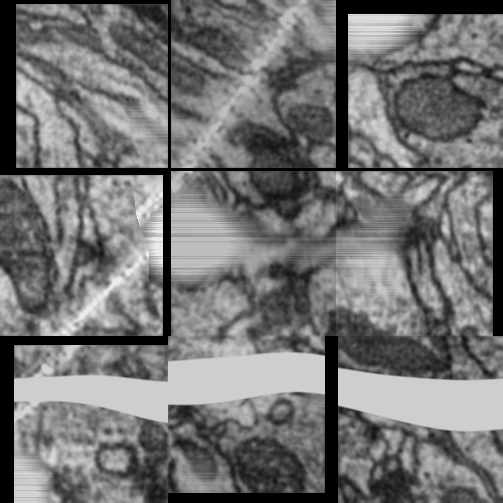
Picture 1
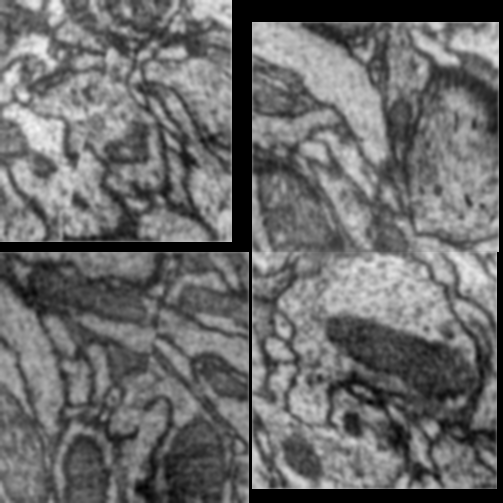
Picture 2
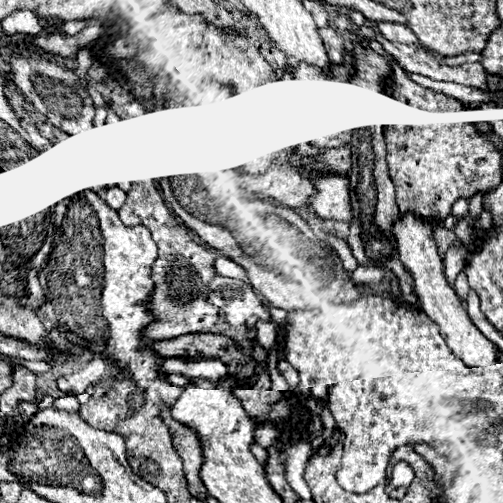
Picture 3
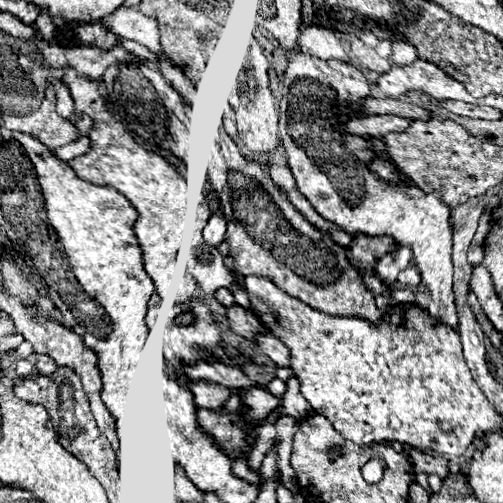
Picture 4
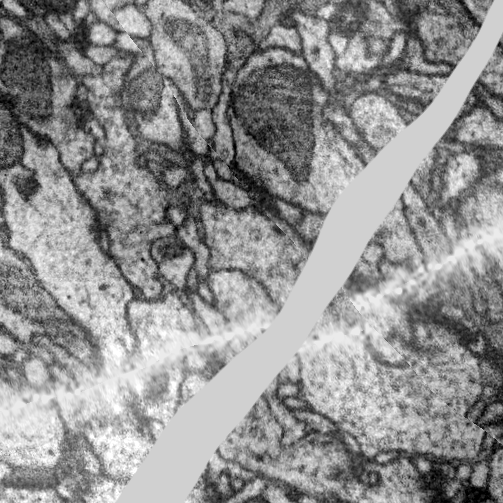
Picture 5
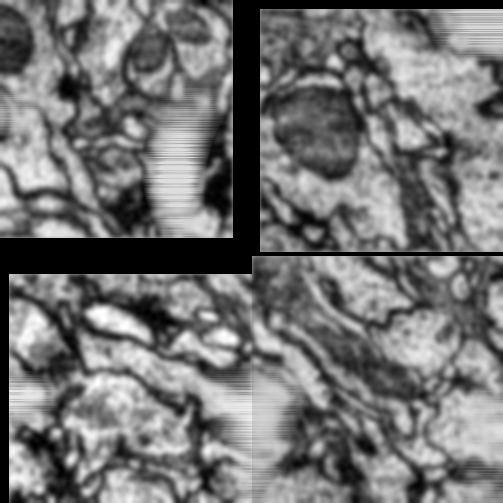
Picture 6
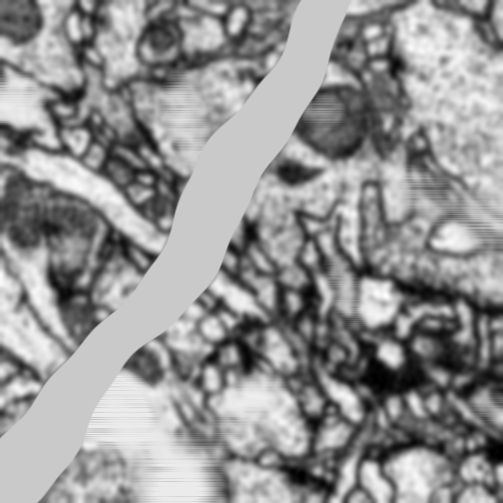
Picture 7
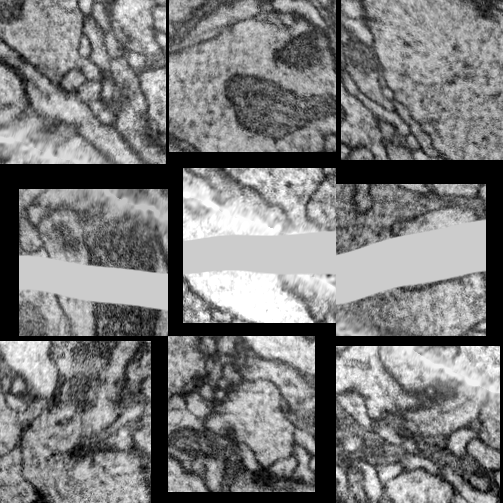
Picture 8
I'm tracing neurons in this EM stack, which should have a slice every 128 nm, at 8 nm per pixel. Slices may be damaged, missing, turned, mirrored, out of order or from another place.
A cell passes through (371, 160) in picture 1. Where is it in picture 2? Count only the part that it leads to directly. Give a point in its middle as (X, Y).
(348, 157)

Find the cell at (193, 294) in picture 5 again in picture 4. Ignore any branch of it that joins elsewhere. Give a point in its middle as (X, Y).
(275, 350)

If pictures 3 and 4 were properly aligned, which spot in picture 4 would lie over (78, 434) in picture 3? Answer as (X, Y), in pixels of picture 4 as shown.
(0, 399)

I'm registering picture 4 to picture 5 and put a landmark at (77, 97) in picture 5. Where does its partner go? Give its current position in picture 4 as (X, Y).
(52, 80)

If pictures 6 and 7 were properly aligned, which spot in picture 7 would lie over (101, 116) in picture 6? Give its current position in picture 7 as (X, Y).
(113, 103)

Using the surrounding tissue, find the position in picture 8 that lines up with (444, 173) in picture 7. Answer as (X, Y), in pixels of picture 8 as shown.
(428, 146)

